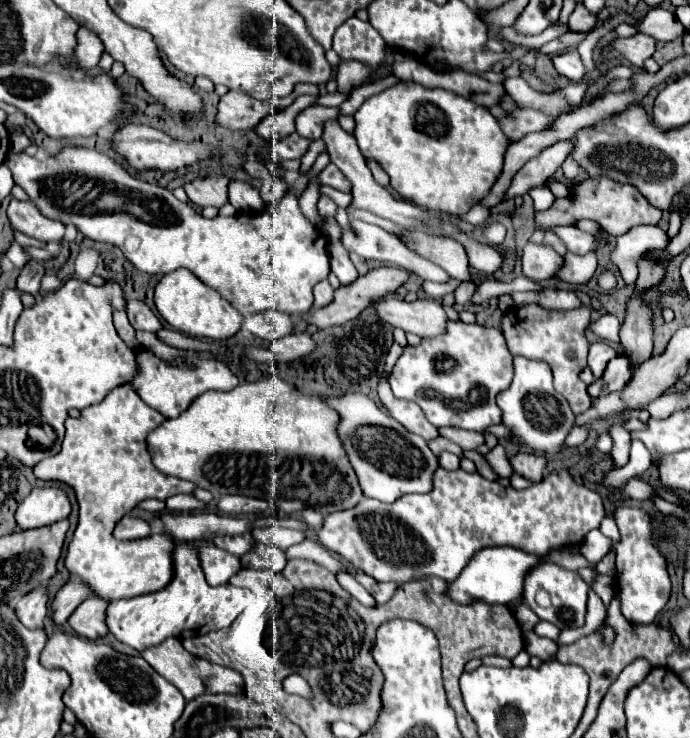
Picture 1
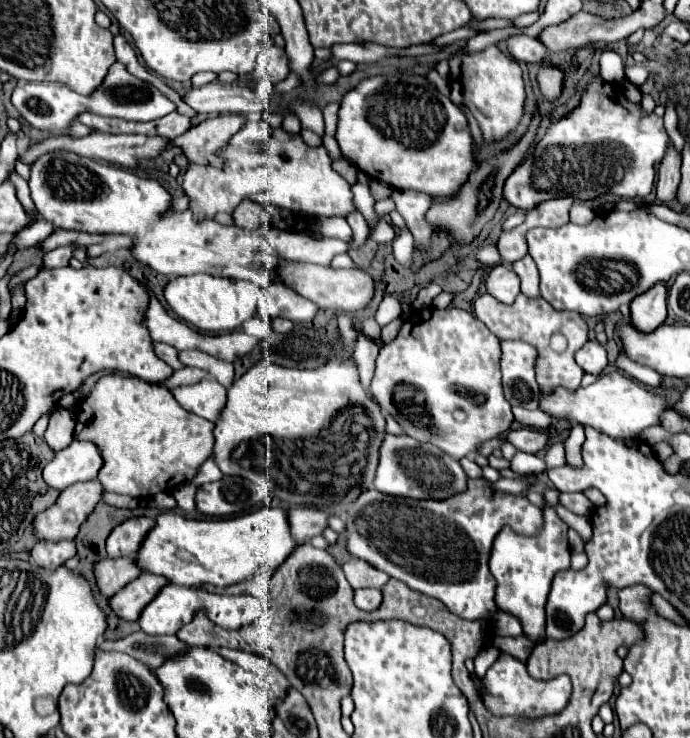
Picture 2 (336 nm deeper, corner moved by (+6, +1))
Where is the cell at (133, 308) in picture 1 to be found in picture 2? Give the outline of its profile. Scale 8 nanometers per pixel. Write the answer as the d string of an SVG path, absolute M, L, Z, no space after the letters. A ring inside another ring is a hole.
M156 343L156 345L154 345L154 351L158 351L158 357L160 357L162 361L166 361L174 371L184 369L184 363L178 359L178 349L176 349L176 347L164 345L164 343Z

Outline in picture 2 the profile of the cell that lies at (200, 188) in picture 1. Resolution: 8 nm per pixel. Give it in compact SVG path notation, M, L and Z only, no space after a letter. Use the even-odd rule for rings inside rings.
M236 113L212 117L192 127L178 139L174 139L174 145L182 147L186 159L194 159L194 163L222 165L222 159L218 159L216 151L222 149L230 139L230 135L238 133L246 121L248 121L246 115L236 115Z

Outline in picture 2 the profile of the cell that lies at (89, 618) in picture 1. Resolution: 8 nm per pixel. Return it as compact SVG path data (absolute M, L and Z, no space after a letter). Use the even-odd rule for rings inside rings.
M142 573L138 579L134 579L132 583L128 583L126 589L118 591L112 599L110 605L116 611L118 617L128 619L128 621L136 621L142 613L142 609L158 595L158 591L168 585L170 581L162 575L154 575L154 573Z

